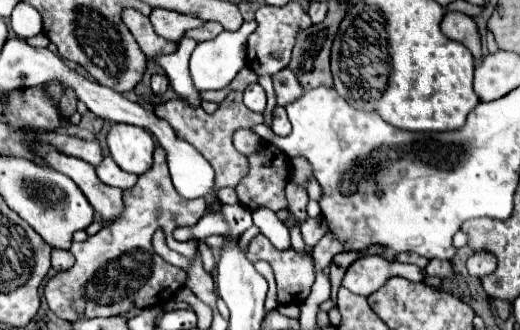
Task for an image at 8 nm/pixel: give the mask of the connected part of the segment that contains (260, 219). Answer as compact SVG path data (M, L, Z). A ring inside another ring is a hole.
M258 208L252 210L252 218L254 224L260 228L260 232L280 250L291 246L290 232L284 222L276 216L276 212L268 210L268 208Z

